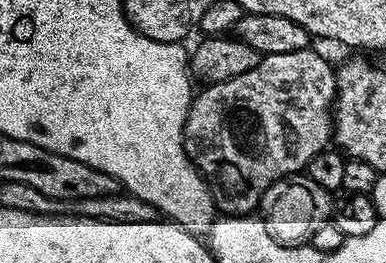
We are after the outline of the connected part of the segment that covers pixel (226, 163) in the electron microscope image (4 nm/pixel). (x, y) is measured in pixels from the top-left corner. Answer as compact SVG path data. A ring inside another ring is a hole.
M311 47L302 50L294 50L290 54L270 54L261 56L258 66L254 70L246 70L246 74L238 74L238 78L230 78L226 82L209 84L201 87L193 95L192 108L188 112L188 117L184 123L184 153L192 159L192 164L198 171L210 181L211 187L219 193L218 200L225 213L233 216L247 216L255 213L260 207L260 200L266 194L266 190L276 180L284 176L294 176L297 173L303 173L307 169L310 158L314 154L325 151L329 147L330 141L334 136L334 105L337 103L336 95L336 68L328 65L328 60L318 53L312 52Z

